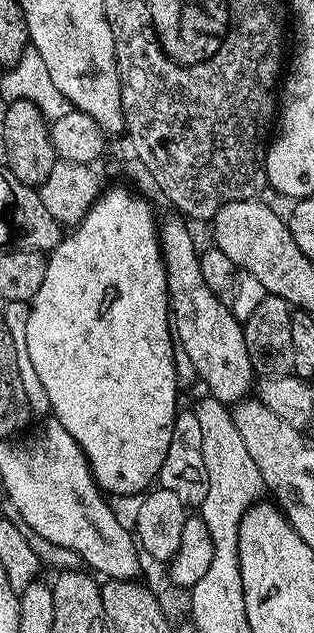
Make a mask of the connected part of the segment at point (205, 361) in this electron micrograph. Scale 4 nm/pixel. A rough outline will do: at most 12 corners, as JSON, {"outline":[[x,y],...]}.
{"outline":[[183,218],[158,227],[174,339],[207,394],[254,387],[241,320]]}

